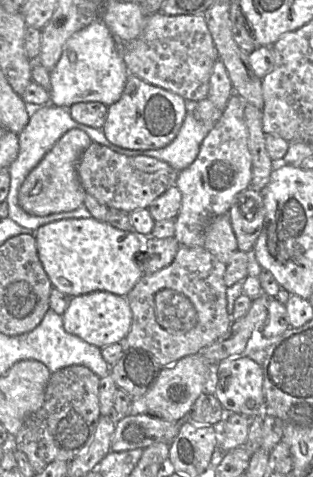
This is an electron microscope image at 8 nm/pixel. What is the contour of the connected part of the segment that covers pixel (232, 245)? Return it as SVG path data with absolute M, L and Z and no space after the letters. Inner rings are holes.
M229 213L215 217L208 224L203 247L225 264L228 264L232 254L238 251Z

